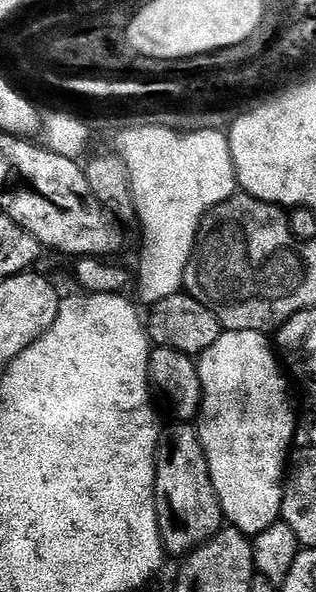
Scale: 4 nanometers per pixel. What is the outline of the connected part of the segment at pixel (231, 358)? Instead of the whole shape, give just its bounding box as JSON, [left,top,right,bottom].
[197,330,299,537]

